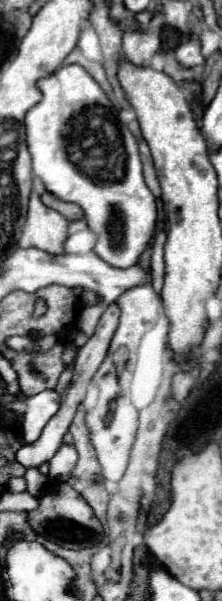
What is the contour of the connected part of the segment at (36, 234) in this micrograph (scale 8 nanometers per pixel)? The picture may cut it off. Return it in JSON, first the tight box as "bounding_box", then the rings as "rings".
{"bounding_box":[19,191,69,253],"rings":[[[31,191],[29,197],[29,213],[23,227],[23,233],[19,237],[21,247],[39,247],[47,253],[63,253],[63,243],[67,239],[67,227],[69,221],[57,213],[55,209],[49,209],[41,203],[39,195]]]}

